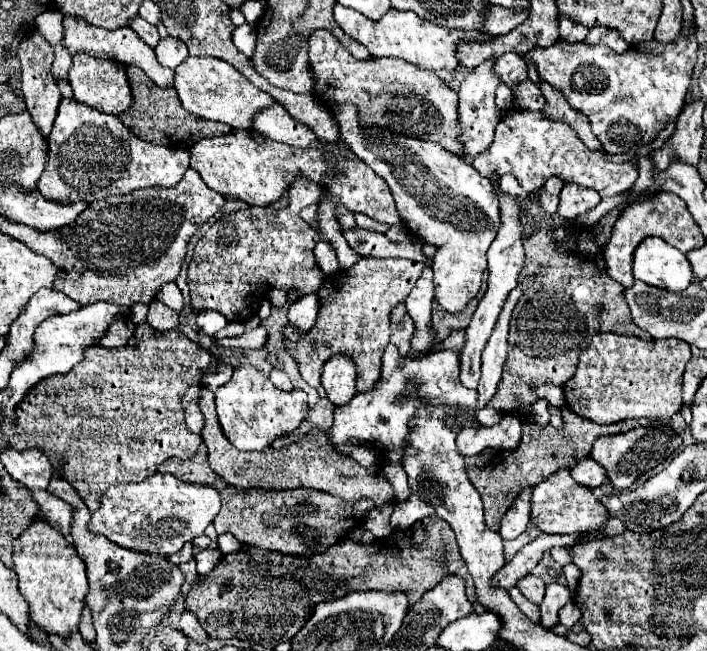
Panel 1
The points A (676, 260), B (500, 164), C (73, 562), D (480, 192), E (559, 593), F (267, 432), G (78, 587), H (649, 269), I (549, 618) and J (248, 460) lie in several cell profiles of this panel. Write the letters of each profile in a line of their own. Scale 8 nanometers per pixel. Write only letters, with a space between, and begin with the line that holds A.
A H
B
C G
D
E I
F
J

